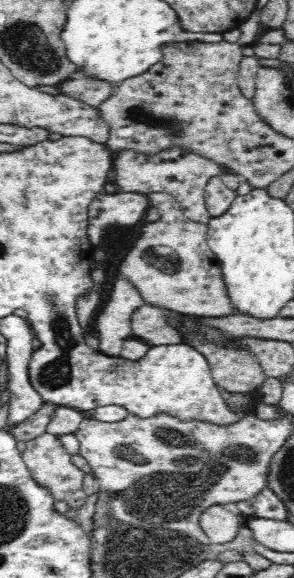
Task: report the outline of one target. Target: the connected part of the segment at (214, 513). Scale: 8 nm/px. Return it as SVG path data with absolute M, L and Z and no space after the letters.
M212 506L200 516L199 523L210 543L221 544L237 538L245 519L227 511L224 506Z

